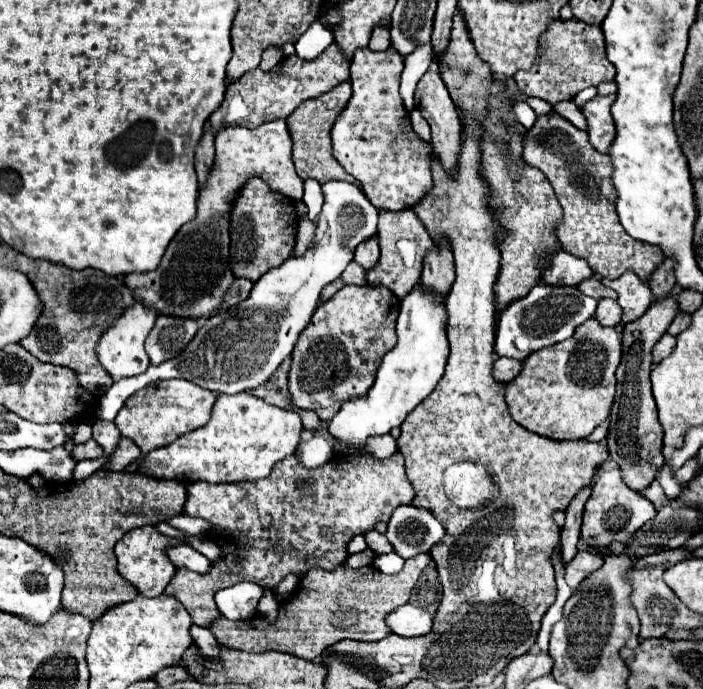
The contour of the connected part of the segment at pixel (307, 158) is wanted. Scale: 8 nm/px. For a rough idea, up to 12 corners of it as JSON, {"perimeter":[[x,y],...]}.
{"perimeter":[[342,82],[288,118],[302,180],[356,180],[332,156],[330,130],[352,88]]}

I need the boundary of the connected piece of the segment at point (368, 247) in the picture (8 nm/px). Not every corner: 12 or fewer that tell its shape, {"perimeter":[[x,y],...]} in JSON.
{"perimeter":[[376,236],[356,248],[354,262],[364,270],[376,266],[380,248]]}

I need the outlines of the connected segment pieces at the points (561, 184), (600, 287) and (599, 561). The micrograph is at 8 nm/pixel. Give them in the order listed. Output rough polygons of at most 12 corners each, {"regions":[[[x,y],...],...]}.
{"regions":[[[558,112],[524,134],[564,216],[562,250],[602,278],[664,260],[618,224],[612,164]],[[598,278],[578,284],[582,294],[596,300],[616,298],[616,292],[606,288]],[[584,548],[566,566],[570,588],[596,572],[604,564],[600,554]]]}

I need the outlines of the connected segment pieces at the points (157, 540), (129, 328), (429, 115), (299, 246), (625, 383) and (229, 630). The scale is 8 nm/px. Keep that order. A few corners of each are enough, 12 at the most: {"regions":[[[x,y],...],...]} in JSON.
{"regions":[[[154,526],[114,546],[118,572],[142,596],[164,594],[176,574],[166,548],[182,542]],[[142,302],[100,338],[100,364],[114,380],[142,374],[144,338],[156,316]],[[430,68],[414,92],[444,168],[456,166],[462,124],[450,94]],[[308,216],[298,222],[298,238],[292,256],[304,256],[314,244],[316,222]],[[656,298],[622,330],[608,452],[642,492],[664,464],[652,348],[678,314]],[[430,554],[394,576],[312,568],[276,622],[208,630],[218,644],[304,660],[344,638],[378,642]]]}

